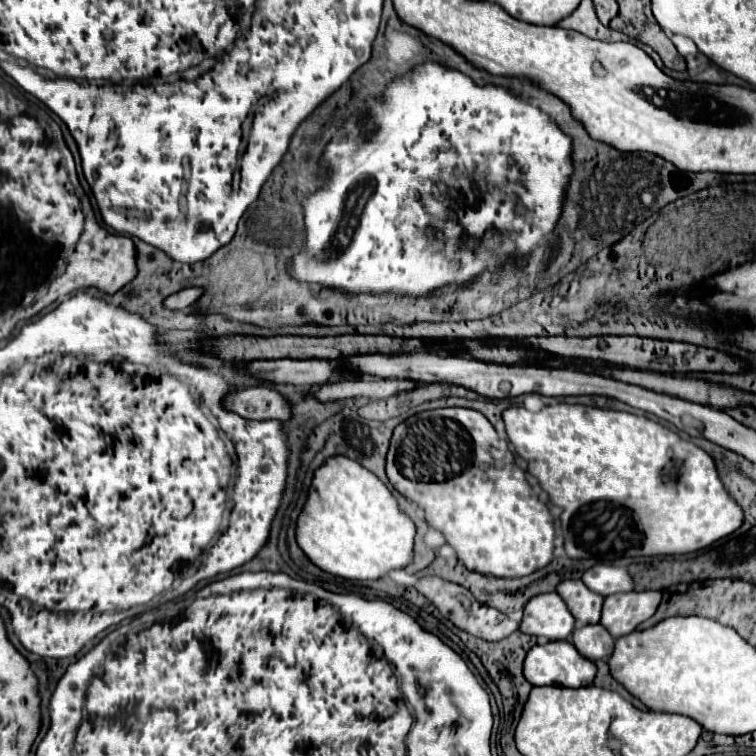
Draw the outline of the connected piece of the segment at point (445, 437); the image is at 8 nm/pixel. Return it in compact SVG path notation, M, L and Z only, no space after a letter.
M441 408L409 416L393 430L385 472L393 488L425 512L427 524L445 536L467 570L499 578L521 578L551 562L555 528L549 508L539 502L525 480L525 472L515 464L507 442L497 436L481 412L471 408Z

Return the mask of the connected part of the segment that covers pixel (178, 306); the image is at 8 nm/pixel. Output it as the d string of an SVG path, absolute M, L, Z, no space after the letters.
M199 288L179 290L179 292L171 294L171 296L163 302L163 306L165 306L167 310L185 310L185 308L189 308L189 306L195 304L195 300L201 296L201 292L203 292L203 290L199 290Z

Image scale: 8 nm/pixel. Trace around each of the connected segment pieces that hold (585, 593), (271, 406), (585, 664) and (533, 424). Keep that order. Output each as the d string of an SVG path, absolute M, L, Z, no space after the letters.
M563 580L557 584L555 592L567 604L577 626L599 622L601 608L603 608L603 596L589 592L589 588L581 580Z
M263 386L229 392L223 398L223 406L225 410L241 414L243 418L249 418L249 420L281 420L283 422L291 416L283 396Z
M557 640L557 642L547 642L543 646L535 644L523 664L523 674L533 686L565 686L565 688L581 688L593 684L595 678L595 664L587 658L583 658L567 640Z
M553 404L539 412L507 408L503 420L507 438L527 462L529 474L539 480L549 500L563 510L559 520L569 558L613 562L633 556L689 554L729 536L743 524L741 506L723 488L711 456L645 416L581 404Z

